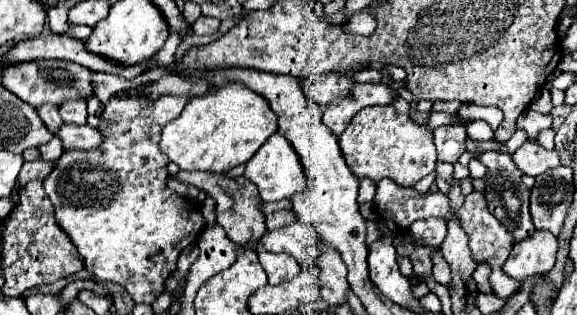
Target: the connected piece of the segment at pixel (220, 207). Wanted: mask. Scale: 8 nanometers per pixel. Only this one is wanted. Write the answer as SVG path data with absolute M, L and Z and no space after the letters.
M178 171L176 179L180 183L194 185L194 187L202 189L208 197L212 197L216 201L216 223L226 231L226 235L228 235L230 241L248 243L248 241L260 239L266 233L264 215L260 213L260 195L258 195L258 189L246 177L228 179L226 175L196 173L196 171Z

